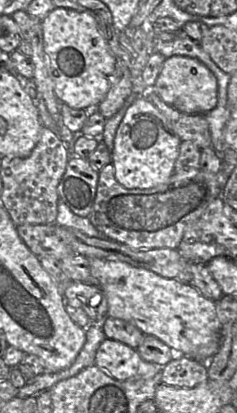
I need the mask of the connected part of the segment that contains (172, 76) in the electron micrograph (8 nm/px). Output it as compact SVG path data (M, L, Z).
M172 56L165 60L153 91L168 105L185 114L206 114L218 101L215 75L200 61L186 56Z

